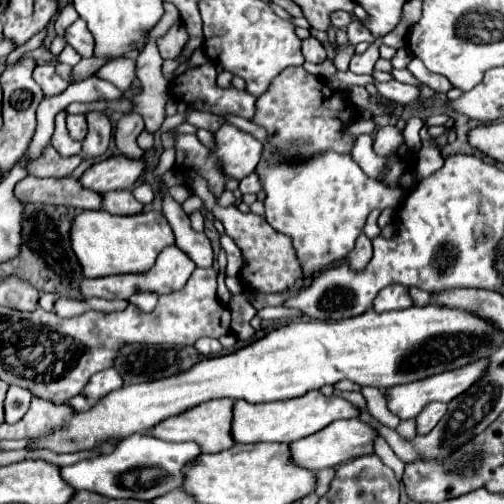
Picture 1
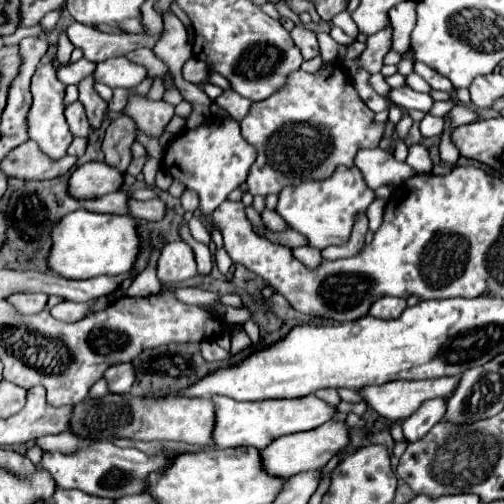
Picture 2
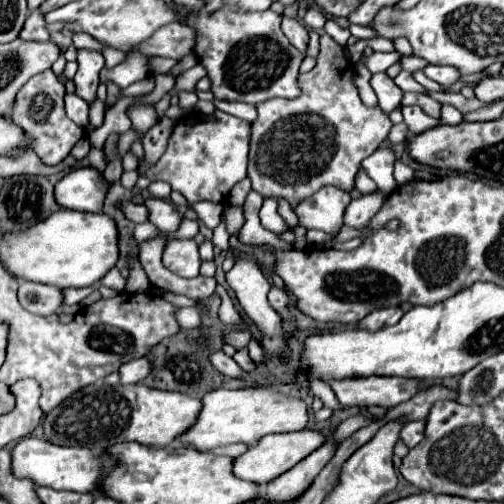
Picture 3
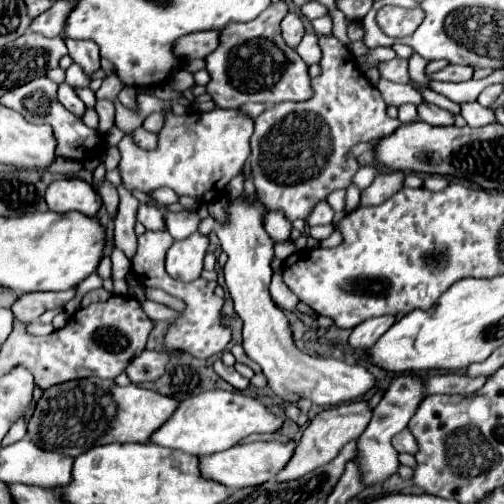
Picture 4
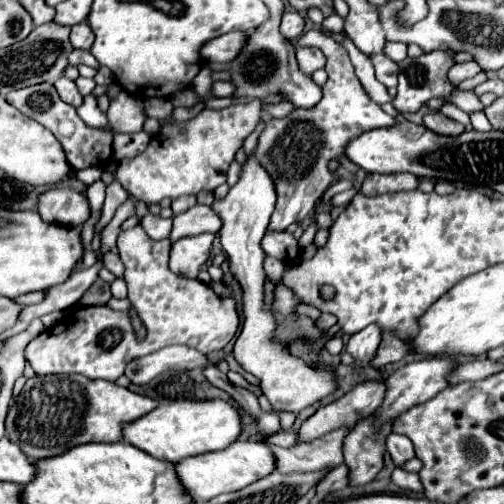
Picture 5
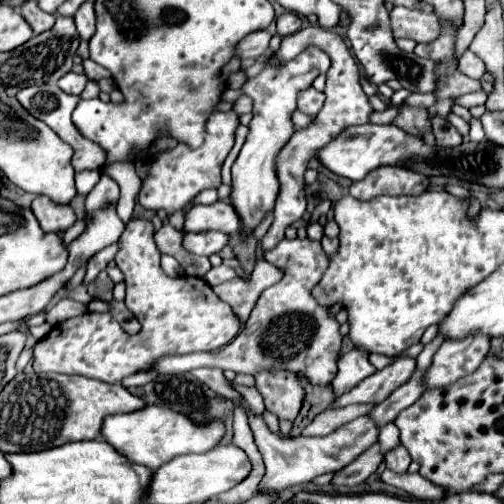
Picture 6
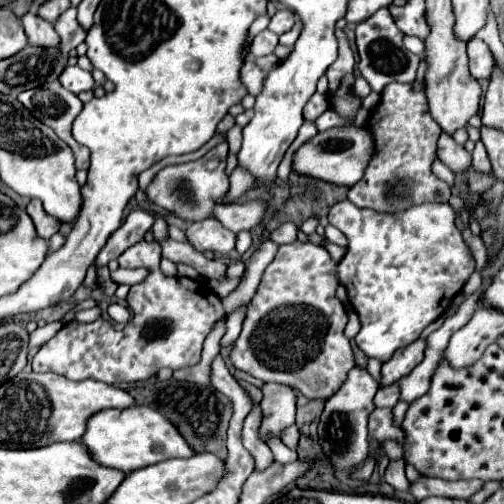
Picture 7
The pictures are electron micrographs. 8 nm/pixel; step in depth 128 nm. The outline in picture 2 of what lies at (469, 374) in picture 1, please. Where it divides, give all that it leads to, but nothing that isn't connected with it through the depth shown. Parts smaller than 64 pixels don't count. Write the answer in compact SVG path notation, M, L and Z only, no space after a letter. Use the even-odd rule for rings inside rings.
M460 376L436 380L396 380L360 390L362 398L388 420L406 420L428 398L448 398L460 384Z

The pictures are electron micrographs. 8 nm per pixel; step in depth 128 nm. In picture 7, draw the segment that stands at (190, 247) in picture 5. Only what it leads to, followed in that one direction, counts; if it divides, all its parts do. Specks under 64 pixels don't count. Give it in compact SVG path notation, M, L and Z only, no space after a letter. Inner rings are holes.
M206 218L190 224L186 230L186 238L198 252L210 250L220 254L234 250L234 242L236 242L236 234L222 228L222 224L214 218Z

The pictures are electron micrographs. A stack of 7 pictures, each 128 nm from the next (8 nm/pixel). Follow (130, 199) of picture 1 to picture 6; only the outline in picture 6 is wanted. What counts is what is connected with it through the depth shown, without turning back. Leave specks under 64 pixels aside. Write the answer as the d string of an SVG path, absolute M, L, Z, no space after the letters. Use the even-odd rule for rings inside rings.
M214 202L210 206L192 206L186 212L184 232L208 232L218 230L224 234L234 234L240 230L240 216L226 202ZM163 254L161 257L161 266L164 272L168 275L182 275L183 269L176 259L171 258L169 255Z

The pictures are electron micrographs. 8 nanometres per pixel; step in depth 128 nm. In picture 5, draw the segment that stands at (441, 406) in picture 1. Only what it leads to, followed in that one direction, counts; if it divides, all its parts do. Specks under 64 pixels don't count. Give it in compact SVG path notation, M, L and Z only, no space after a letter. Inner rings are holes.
M390 432L386 438L386 450L390 452L392 460L396 462L396 466L402 466L406 460L414 458L414 446L410 442L410 438Z

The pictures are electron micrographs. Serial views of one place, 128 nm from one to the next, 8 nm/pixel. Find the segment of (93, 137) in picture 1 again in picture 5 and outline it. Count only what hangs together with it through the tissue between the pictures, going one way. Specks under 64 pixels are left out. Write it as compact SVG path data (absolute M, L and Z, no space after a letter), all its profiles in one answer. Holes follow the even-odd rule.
M86 20L80 22L78 26L72 26L70 42L72 42L72 48L76 48L76 50L90 50L92 48L94 36L92 36L92 30L86 26Z

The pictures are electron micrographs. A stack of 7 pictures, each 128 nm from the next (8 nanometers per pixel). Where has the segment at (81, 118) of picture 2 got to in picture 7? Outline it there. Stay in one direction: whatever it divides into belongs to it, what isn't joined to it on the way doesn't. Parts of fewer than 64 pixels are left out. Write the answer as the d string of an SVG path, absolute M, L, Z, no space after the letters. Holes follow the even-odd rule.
M66 66L66 70L60 74L60 84L70 92L80 94L84 90L94 88L94 78L80 66Z

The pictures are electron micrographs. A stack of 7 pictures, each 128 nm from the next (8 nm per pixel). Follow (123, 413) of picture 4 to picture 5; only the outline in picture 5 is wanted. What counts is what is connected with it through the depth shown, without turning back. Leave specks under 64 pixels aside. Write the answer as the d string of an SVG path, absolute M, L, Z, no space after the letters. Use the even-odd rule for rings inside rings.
M80 374L34 376L26 380L26 386L18 400L12 400L6 432L12 442L20 444L20 448L28 452L28 456L34 460L44 460L60 456L70 448L88 442L120 442L124 424L146 416L156 406L156 400L130 392L128 388L122 388L108 380L92 380Z

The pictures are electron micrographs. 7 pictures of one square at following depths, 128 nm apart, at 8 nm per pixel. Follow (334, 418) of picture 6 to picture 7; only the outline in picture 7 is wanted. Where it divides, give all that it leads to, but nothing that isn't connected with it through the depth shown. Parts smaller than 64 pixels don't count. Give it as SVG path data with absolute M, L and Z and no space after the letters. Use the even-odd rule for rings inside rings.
M392 384L390 388L380 388L374 396L376 408L392 408L398 402L398 384Z

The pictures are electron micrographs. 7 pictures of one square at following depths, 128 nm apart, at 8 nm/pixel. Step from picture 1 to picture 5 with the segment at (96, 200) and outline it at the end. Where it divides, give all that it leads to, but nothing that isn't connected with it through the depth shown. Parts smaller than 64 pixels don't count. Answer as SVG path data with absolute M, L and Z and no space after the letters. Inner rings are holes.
M146 214L140 224L142 224L144 232L146 232L150 238L154 238L154 240L162 240L162 238L170 236L172 220L166 220L166 218L154 216L154 214Z

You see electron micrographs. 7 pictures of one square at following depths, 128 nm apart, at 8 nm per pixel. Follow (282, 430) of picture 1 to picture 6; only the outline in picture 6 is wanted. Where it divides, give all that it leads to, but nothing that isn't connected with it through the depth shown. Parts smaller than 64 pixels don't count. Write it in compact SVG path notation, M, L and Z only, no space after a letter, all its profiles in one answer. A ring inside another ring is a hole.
M146 406L132 414L114 414L104 420L102 438L110 442L120 454L128 456L136 464L144 464L148 468L160 468L182 454L200 454L208 452L220 444L224 438L224 422L212 420L208 424L196 424L186 414L174 412L166 406Z

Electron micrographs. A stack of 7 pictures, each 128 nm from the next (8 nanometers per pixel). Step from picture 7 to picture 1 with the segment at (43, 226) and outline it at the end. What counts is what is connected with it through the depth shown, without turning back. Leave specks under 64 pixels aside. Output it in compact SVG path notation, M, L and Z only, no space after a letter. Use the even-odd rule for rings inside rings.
M110 156L102 162L92 164L80 178L84 188L104 194L108 190L132 188L144 172L144 160L132 160L128 156Z

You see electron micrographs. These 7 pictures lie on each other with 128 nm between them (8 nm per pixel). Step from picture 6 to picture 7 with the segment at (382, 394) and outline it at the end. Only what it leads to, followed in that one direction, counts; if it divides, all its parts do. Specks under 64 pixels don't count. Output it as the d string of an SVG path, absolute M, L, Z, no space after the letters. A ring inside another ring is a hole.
M416 340L412 342L408 348L402 348L400 352L396 352L386 364L382 364L382 376L380 376L380 388L386 388L394 382L398 382L400 378L408 376L424 358L424 340Z

